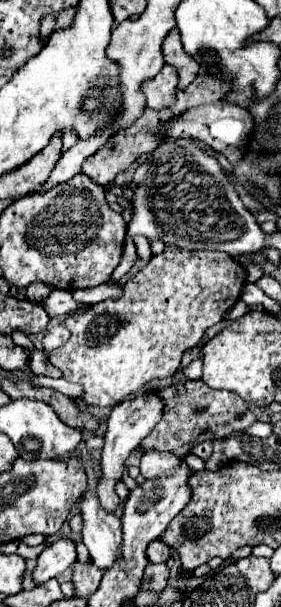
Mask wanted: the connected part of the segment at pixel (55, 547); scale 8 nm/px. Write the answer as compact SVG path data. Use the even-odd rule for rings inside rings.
M58 538L52 542L36 560L34 580L36 584L44 584L46 580L62 574L66 568L70 568L76 562L76 544L72 538Z

